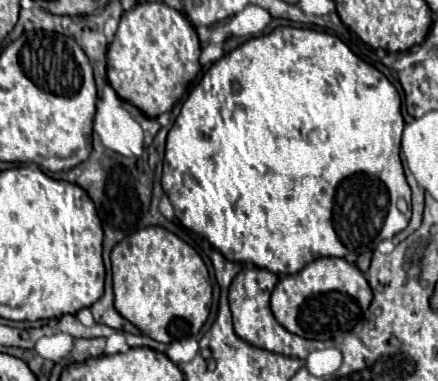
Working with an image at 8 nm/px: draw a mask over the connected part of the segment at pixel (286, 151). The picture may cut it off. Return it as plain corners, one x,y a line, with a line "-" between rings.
276,27
268,35
252,37
238,49
216,61
200,83
190,91
184,101
180,115
176,117
166,139
166,155
162,173
162,189
174,205
178,221
208,239
228,261
254,263
256,267
270,269
272,273
298,273
304,265
318,257
342,257
356,263
360,253
376,249
384,239
392,239
396,233
406,229
406,215
396,209
396,201
402,197
410,203
410,185
404,175
400,159
400,137
404,129
402,101
396,87
372,65
358,59
346,43
336,35
316,29
298,27

